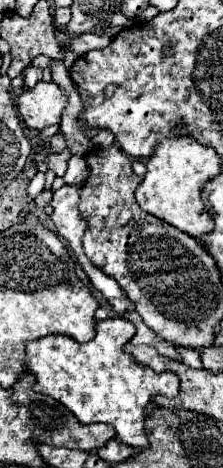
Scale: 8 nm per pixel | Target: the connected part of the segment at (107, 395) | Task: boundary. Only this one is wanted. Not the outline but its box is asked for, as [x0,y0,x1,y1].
[25,316,179,450]

